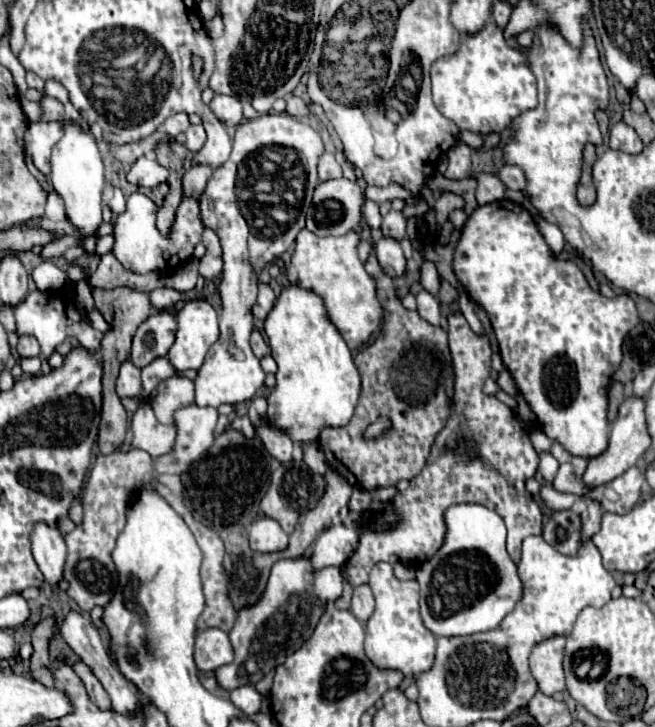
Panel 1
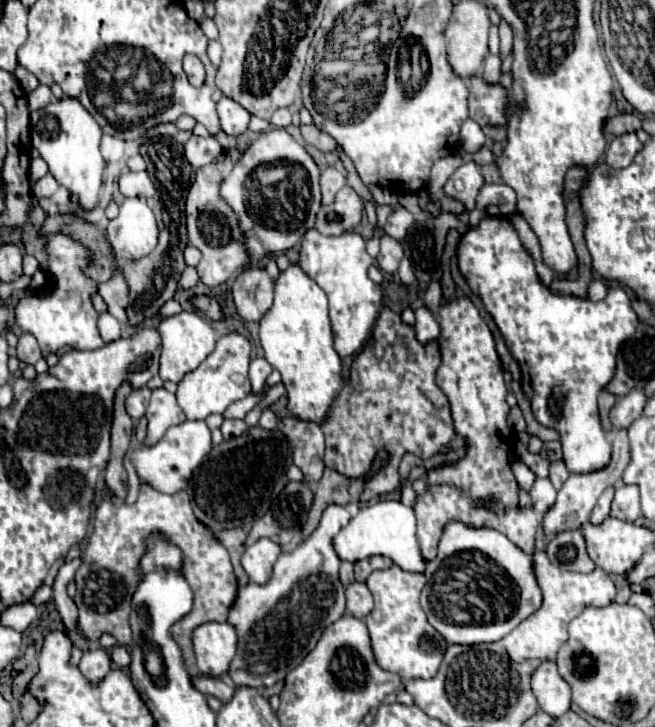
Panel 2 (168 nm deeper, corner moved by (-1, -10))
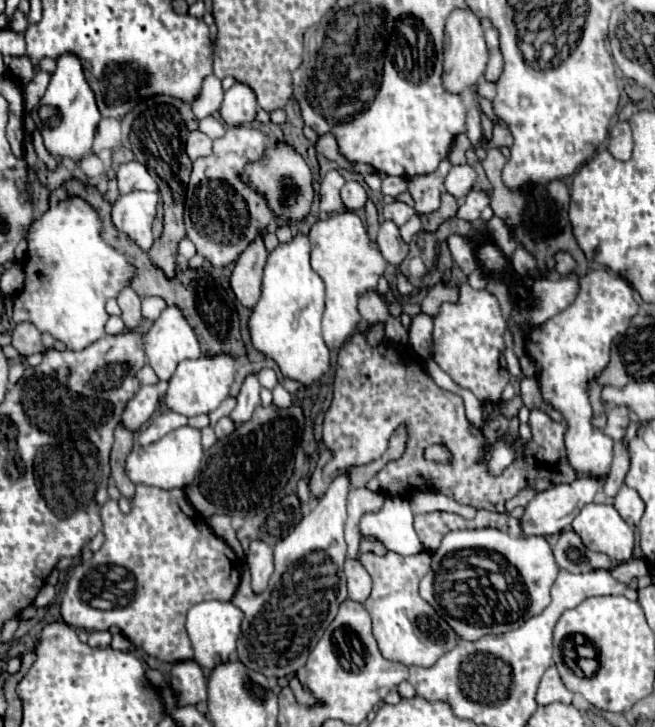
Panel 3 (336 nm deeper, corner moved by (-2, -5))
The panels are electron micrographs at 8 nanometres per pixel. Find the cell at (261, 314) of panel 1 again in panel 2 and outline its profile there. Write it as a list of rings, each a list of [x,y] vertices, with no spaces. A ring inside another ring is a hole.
[[[245,267],[233,281],[233,301],[245,321],[259,321],[273,305],[273,279],[261,267]]]

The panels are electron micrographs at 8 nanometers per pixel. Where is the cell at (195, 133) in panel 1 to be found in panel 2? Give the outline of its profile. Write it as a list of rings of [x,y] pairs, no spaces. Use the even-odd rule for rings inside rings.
[[[195,137],[185,143],[185,157],[197,169],[211,163],[221,153],[221,145],[213,137]]]

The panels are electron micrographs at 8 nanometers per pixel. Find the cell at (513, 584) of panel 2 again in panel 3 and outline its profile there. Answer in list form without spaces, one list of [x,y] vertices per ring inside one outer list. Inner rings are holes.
[[[496,528],[482,530],[456,530],[448,532],[440,548],[432,552],[432,570],[420,582],[420,596],[448,622],[448,626],[462,640],[478,640],[486,634],[502,634],[520,626],[528,618],[540,614],[550,604],[550,588],[556,580],[558,566],[546,538],[540,536],[508,536]],[[490,574],[502,574],[508,590],[500,592],[490,582]]]

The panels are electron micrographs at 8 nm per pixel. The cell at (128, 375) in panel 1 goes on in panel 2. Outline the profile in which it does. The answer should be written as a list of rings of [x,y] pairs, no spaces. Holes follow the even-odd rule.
[[[141,387],[141,389],[133,389],[131,391],[131,395],[127,397],[127,413],[131,415],[133,421],[139,421],[145,415],[149,397],[151,397],[151,389],[149,387]]]

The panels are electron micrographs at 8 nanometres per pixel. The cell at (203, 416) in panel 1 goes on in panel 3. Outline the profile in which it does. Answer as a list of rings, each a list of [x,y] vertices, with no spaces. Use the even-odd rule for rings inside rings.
[[[182,426],[182,428],[166,434],[162,440],[158,440],[154,444],[138,446],[126,458],[126,474],[134,484],[158,486],[164,490],[188,488],[200,468],[200,460],[202,460],[202,442],[200,440],[202,440],[202,436],[196,428]]]

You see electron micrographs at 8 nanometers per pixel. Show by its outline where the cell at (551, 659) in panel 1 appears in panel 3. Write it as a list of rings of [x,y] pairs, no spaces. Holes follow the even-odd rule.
[[[550,666],[538,686],[538,694],[536,694],[536,702],[538,704],[550,704],[550,702],[562,702],[562,704],[570,704],[574,698],[574,694],[564,686],[556,666]]]

